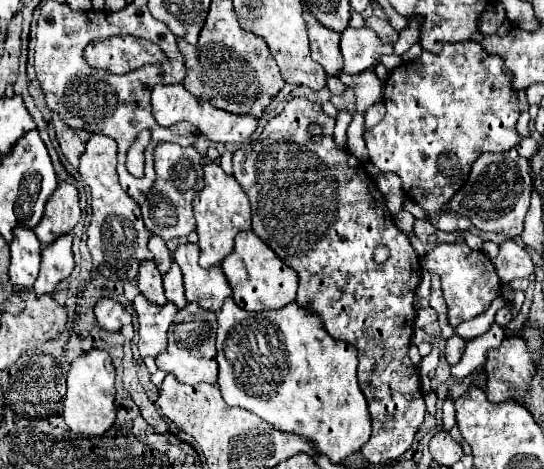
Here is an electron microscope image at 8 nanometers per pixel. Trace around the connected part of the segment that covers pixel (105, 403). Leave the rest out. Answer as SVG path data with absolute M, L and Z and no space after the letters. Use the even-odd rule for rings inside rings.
M92 349L72 361L68 371L68 393L64 399L64 419L72 433L84 437L100 437L104 435L116 421L116 405L114 405L114 365L106 351Z

